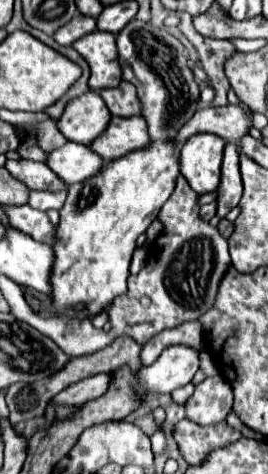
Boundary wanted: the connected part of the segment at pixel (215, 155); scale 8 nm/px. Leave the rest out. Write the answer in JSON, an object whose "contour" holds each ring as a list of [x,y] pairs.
{"contour":[[[214,134],[188,138],[180,150],[180,172],[196,194],[214,192],[220,184],[224,140]]]}

